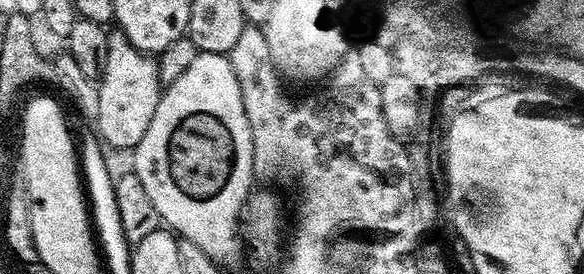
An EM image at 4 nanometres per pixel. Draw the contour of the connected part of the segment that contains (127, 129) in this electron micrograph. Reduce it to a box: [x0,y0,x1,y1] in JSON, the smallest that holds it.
[93,31,161,150]

